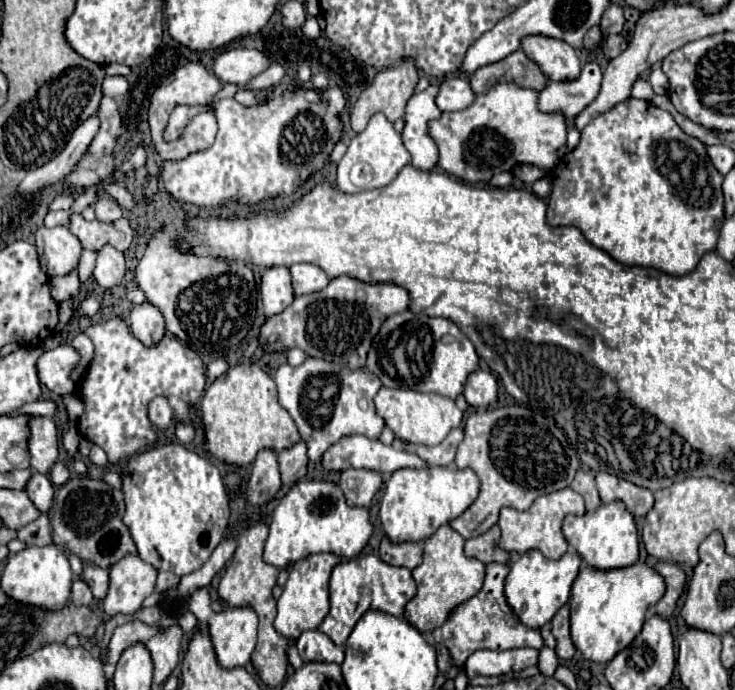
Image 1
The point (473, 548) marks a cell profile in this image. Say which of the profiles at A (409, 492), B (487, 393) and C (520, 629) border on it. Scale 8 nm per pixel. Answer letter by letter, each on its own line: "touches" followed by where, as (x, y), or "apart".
A: apart
B: apart
C: touches (498, 561)

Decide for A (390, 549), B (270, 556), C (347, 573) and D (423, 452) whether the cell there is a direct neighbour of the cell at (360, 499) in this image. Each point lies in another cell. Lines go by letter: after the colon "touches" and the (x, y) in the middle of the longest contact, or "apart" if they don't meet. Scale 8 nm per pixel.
A: apart
B: touches (346, 498)
C: apart
D: apart

